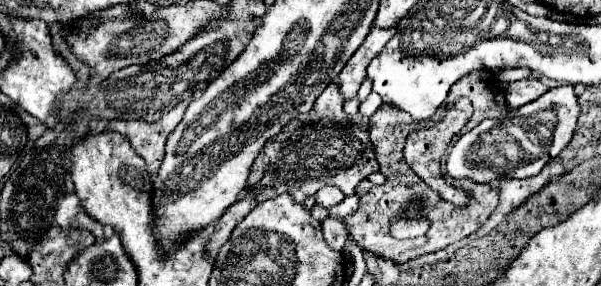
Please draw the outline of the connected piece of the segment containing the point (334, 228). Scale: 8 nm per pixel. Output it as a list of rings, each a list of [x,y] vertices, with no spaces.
[[[331,216],[323,222],[323,236],[325,236],[327,244],[331,248],[337,248],[337,250],[341,250],[345,246],[347,238],[351,238],[347,232],[345,220],[343,218],[331,218]]]

